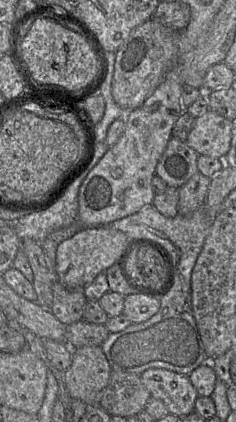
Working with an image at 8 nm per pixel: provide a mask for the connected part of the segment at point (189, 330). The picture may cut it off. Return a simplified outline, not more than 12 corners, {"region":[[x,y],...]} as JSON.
{"region":[[152,203],[109,224],[158,242],[170,290],[143,323],[101,344],[112,371],[188,376],[207,363],[192,272],[214,220]]}

